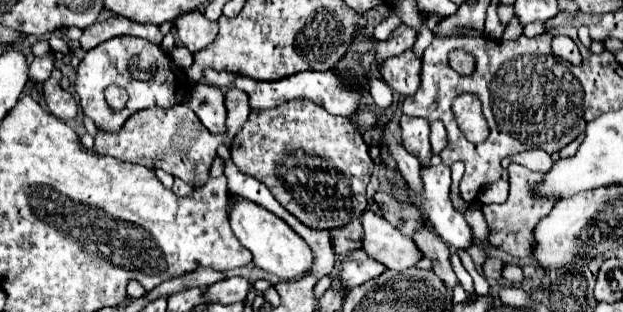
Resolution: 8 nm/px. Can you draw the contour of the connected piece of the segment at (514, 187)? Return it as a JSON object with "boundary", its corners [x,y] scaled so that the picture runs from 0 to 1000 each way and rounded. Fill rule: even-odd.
{"boundary":[[[817,526],[817,635],[807,654],[778,654],[775,660],[775,692],[785,718],[785,782],[820,814],[830,827],[843,827],[852,814],[852,788],[856,788],[856,731],[859,718],[875,699],[884,667],[888,667],[888,641],[862,641],[849,622],[852,590],[859,590],[872,558],[868,551],[852,551],[836,526]]]}

